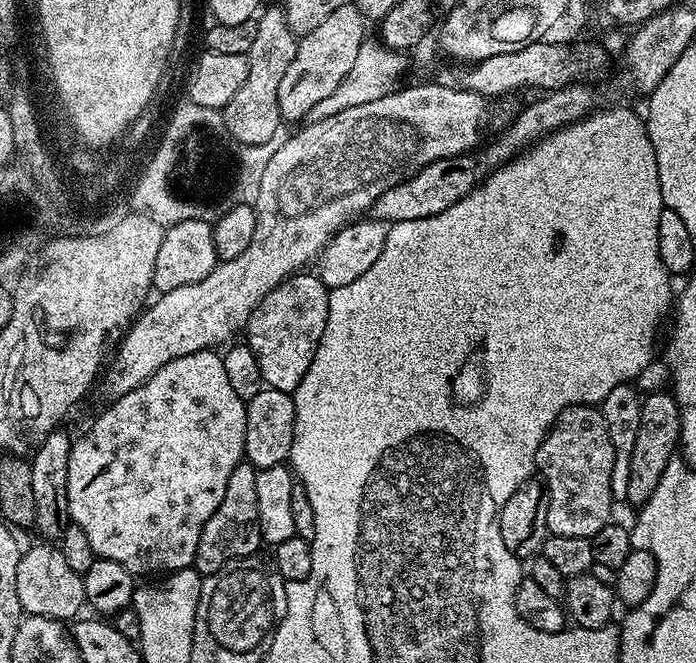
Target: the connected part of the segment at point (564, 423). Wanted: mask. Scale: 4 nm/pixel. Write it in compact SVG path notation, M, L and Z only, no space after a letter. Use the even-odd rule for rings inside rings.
M575 404L562 410L562 414L558 414L558 418L552 423L552 427L538 446L535 471L543 476L548 487L546 526L551 535L591 538L613 519L614 501L610 490L610 474L614 474L614 442L610 442L610 434L606 430L604 415L600 413L599 407L591 404Z

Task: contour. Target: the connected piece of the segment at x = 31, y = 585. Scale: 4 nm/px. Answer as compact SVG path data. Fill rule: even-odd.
M39 543L33 548L25 547L20 554L16 589L21 613L51 620L75 621L81 615L80 607L83 609L86 604L83 575L67 564L55 543Z

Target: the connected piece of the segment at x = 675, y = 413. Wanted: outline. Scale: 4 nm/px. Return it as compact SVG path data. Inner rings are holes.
M671 391L652 392L642 399L642 415L638 422L638 435L634 442L634 454L630 454L630 482L626 485L627 503L639 506L654 494L662 470L674 458L680 442L680 405Z

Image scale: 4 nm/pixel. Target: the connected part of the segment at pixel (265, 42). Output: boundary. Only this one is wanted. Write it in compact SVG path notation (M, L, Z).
M283 7L267 8L259 13L256 20L254 42L247 55L246 82L242 82L238 94L234 94L234 98L230 98L228 105L222 109L229 137L240 143L248 143L254 149L259 149L261 144L271 145L277 139L276 131L279 130L280 124L282 125L278 86L281 85L290 62L294 62L298 43L298 37L293 32Z

